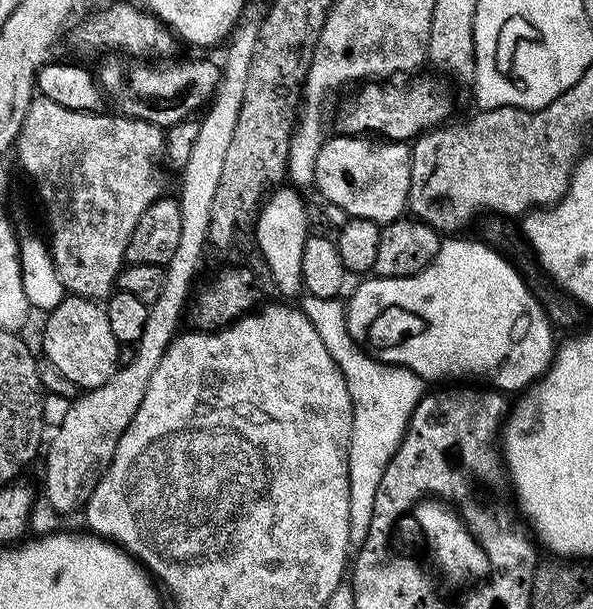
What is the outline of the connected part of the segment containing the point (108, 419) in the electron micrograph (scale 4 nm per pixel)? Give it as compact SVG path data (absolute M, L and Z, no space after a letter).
M245 54L238 55L230 64L224 67L222 72L222 77L217 85L217 90L212 96L212 100L209 102L208 108L205 110L206 116L201 116L200 119L200 133L197 134L196 143L192 145L192 153L189 154L187 164L184 165L180 170L180 176L182 176L182 195L177 196L178 204L180 205L180 246L176 248L176 253L172 253L172 261L168 261L164 265L164 270L166 273L166 280L164 281L164 293L160 293L160 297L156 299L154 303L149 304L150 312L148 313L148 322L144 325L144 333L140 336L137 341L136 346L133 348L134 356L130 360L123 362L119 366L117 371L112 373L112 377L108 377L108 381L104 381L104 385L99 387L91 387L89 389L83 390L79 394L78 398L73 400L70 404L70 408L64 415L64 419L53 428L52 433L54 436L49 436L48 446L44 451L44 459L46 455L46 493L44 493L45 500L49 501L54 507L54 510L58 512L59 516L66 517L70 515L73 511L81 512L88 500L92 497L92 493L96 489L96 485L102 479L103 473L109 469L110 462L112 457L116 453L116 445L120 441L120 437L124 433L124 429L128 429L128 425L132 421L132 417L136 417L136 409L140 409L140 401L144 401L144 393L148 389L148 381L152 381L152 373L156 373L156 365L160 365L160 357L164 357L164 353L168 349L168 345L172 340L174 340L175 335L179 334L180 328L178 327L181 323L184 323L184 316L188 311L188 304L192 299L192 292L195 290L196 282L194 283L194 278L198 275L198 266L202 263L202 254L205 253L206 247L208 248L208 240L210 237L210 218L212 217L212 201L216 197L216 189L220 186L220 173L224 169L224 157L228 153L228 144L232 141L232 133L236 133L236 121L238 120L238 114L240 113L240 105L244 101L244 81L248 81L248 65L250 64L249 58Z

